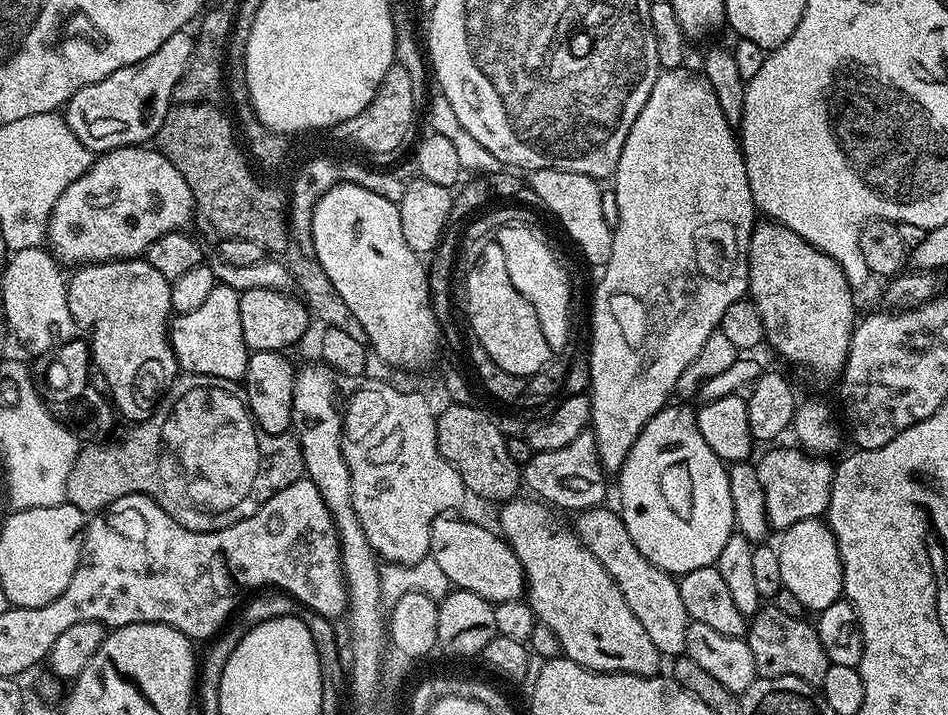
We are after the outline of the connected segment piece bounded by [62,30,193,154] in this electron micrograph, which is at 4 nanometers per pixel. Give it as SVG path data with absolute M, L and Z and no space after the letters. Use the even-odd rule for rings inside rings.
M184 30L170 34L170 38L166 38L166 42L140 64L114 70L114 74L102 78L102 82L82 86L62 112L70 130L74 130L74 138L93 154L147 145L162 126L174 88L190 62L193 37L188 34Z

